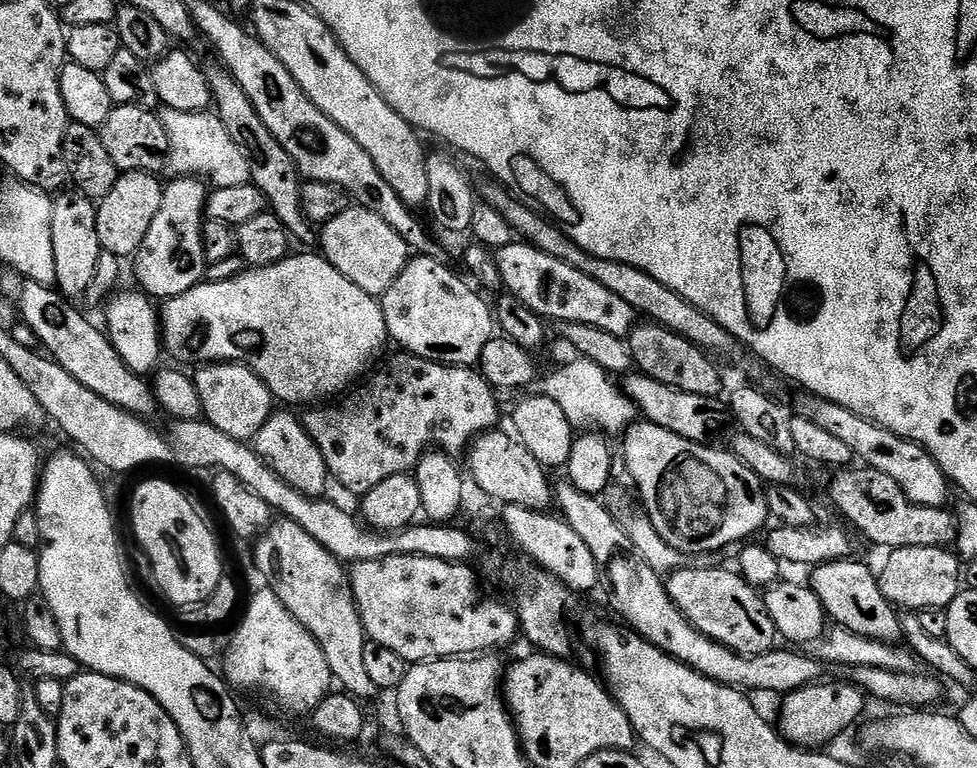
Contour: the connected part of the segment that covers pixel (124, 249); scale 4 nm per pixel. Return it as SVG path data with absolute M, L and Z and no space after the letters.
M122 172L117 175L114 190L96 204L98 242L103 251L119 258L135 257L138 246L142 246L142 238L146 238L150 230L150 222L154 222L158 214L158 206L162 206L164 184L160 179L151 172Z

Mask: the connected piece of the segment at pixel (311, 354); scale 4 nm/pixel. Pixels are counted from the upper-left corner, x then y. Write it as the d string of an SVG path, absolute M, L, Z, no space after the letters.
M289 254L288 257L277 264L271 264L265 268L249 267L247 270L239 272L235 278L201 282L190 290L186 290L186 294L178 294L173 300L163 301L159 318L162 325L162 344L167 355L169 352L174 359L181 360L181 362L176 361L181 365L203 366L217 362L244 364L250 370L254 370L254 374L258 374L258 378L262 378L264 385L272 391L273 397L279 403L281 400L284 403L281 405L284 406L292 406L288 404L316 406L321 402L331 401L333 398L339 397L345 390L351 389L369 371L368 363L383 350L384 343L389 343L390 337L384 317L384 309L377 297L366 294L366 290L358 290L358 286L354 286L354 282L350 282L350 278L338 274L338 270L334 270L334 266L330 266L330 262L324 259L323 255L315 255L296 256L296 254Z

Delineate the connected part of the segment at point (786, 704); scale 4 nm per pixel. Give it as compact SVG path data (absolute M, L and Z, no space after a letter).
M817 682L787 693L780 704L778 731L789 744L805 750L820 750L836 740L864 712L865 693L855 684L828 684Z

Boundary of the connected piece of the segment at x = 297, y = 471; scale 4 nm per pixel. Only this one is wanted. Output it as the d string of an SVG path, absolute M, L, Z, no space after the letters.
M273 411L266 426L258 430L254 441L256 453L263 458L266 466L270 466L270 470L274 470L274 474L278 474L278 478L282 478L282 482L294 486L294 490L304 496L323 497L327 493L324 491L327 490L328 484L330 485L330 477L326 462L322 458L322 450L318 450L314 438L306 434L303 419L299 415L291 416L288 412L291 411Z

